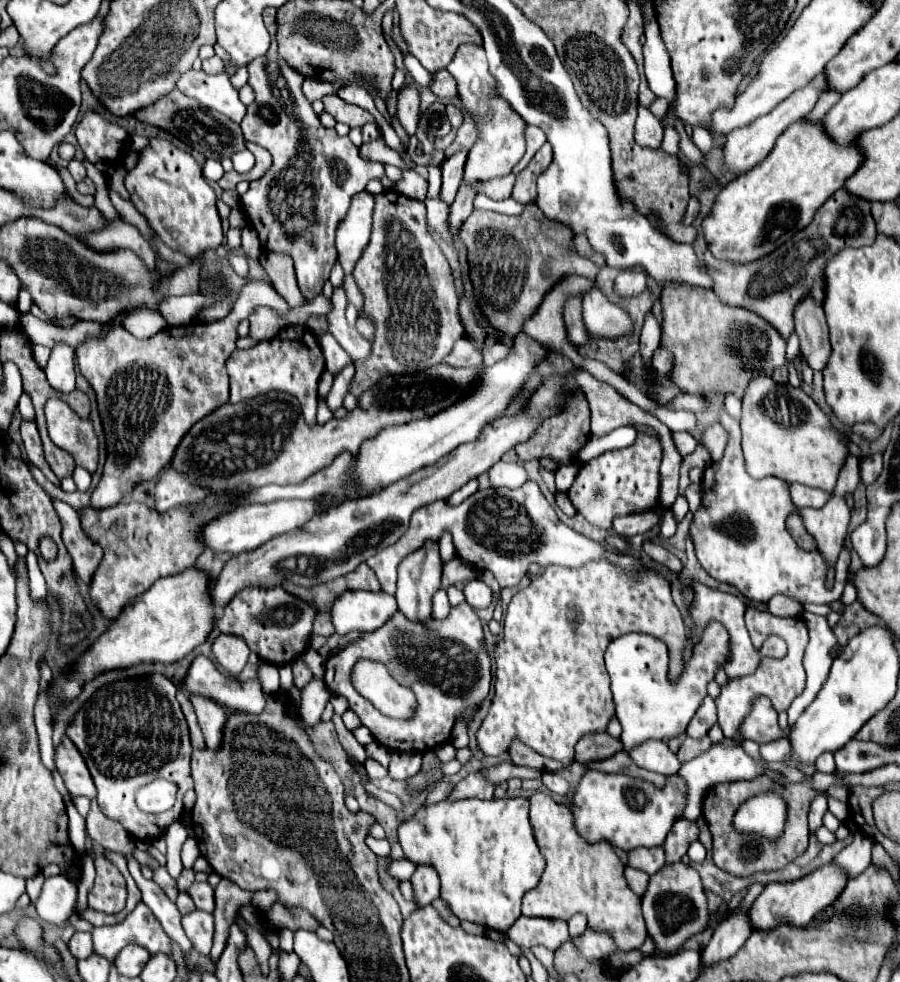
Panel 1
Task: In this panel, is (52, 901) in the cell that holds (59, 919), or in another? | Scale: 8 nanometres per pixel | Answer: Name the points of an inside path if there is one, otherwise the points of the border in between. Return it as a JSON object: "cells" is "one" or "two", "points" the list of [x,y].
{"cells":"one","points":[[53,910]]}

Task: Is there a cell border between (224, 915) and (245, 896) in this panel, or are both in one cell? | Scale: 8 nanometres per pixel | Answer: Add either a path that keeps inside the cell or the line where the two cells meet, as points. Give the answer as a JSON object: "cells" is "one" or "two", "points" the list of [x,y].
{"cells":"one","points":[[231,904]]}

